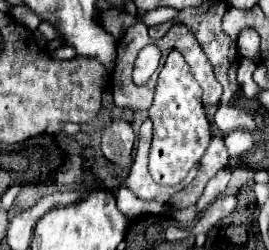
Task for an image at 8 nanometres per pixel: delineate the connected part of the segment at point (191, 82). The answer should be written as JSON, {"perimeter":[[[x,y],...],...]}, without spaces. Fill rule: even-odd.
{"perimeter":[[[174,51],[172,55],[168,55],[158,75],[156,95],[150,107],[150,119],[154,123],[154,139],[150,147],[150,175],[160,185],[180,183],[186,173],[200,161],[208,147],[212,133],[200,97],[202,89],[192,77],[188,63],[180,55],[180,51]]]}

